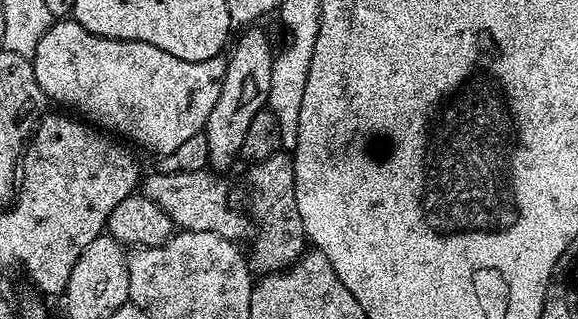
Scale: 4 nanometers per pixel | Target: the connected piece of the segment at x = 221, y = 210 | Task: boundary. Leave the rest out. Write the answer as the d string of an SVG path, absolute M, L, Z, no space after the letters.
M152 170L148 176L146 173L142 177L141 195L149 198L149 202L157 202L157 206L161 206L161 210L165 210L165 214L171 216L172 225L176 229L185 232L208 232L236 242L246 241L253 232L252 221L244 213L243 217L231 205L227 184L219 176L222 175L211 170L181 174L165 174Z

